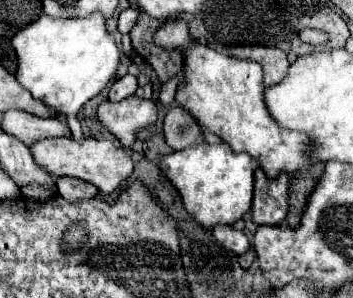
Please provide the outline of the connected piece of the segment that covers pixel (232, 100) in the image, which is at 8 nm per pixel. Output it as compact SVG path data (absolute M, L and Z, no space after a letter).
M175 18L171 22L165 22L153 36L155 46L161 46L165 50L181 50L183 58L185 58L185 66L183 66L183 82L177 86L177 96L175 102L187 110L195 122L205 128L207 132L213 132L217 136L221 136L235 152L247 152L251 154L251 158L255 158L261 168L265 170L265 174L269 178L275 178L279 172L287 172L293 174L303 166L311 166L311 158L307 154L309 150L309 138L301 132L291 132L291 130L283 130L275 124L275 120L267 114L265 102L263 102L263 70L257 62L251 60L239 60L233 56L225 56L215 52L209 46L199 44L197 40L193 40L189 36L189 24L183 18Z

